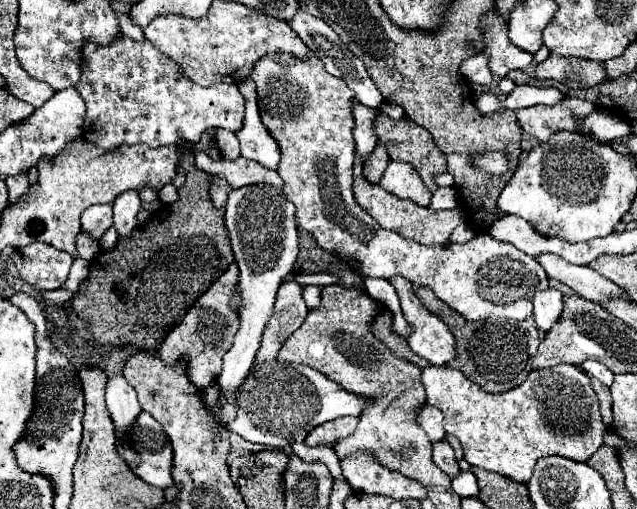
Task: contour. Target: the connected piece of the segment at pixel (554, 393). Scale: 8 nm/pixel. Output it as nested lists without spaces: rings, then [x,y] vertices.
[[[448,365],[440,367],[426,367],[422,371],[422,383],[426,385],[428,403],[438,407],[444,413],[444,429],[446,433],[454,435],[464,451],[464,459],[470,465],[478,465],[488,471],[496,471],[500,475],[506,475],[508,479],[526,483],[532,477],[532,469],[540,457],[546,455],[562,455],[576,461],[586,461],[592,457],[598,447],[604,443],[606,425],[600,417],[598,397],[592,391],[590,377],[580,371],[574,365],[556,365],[540,371],[532,371],[528,379],[504,393],[488,393],[468,377],[464,377],[462,371],[452,369]]]

